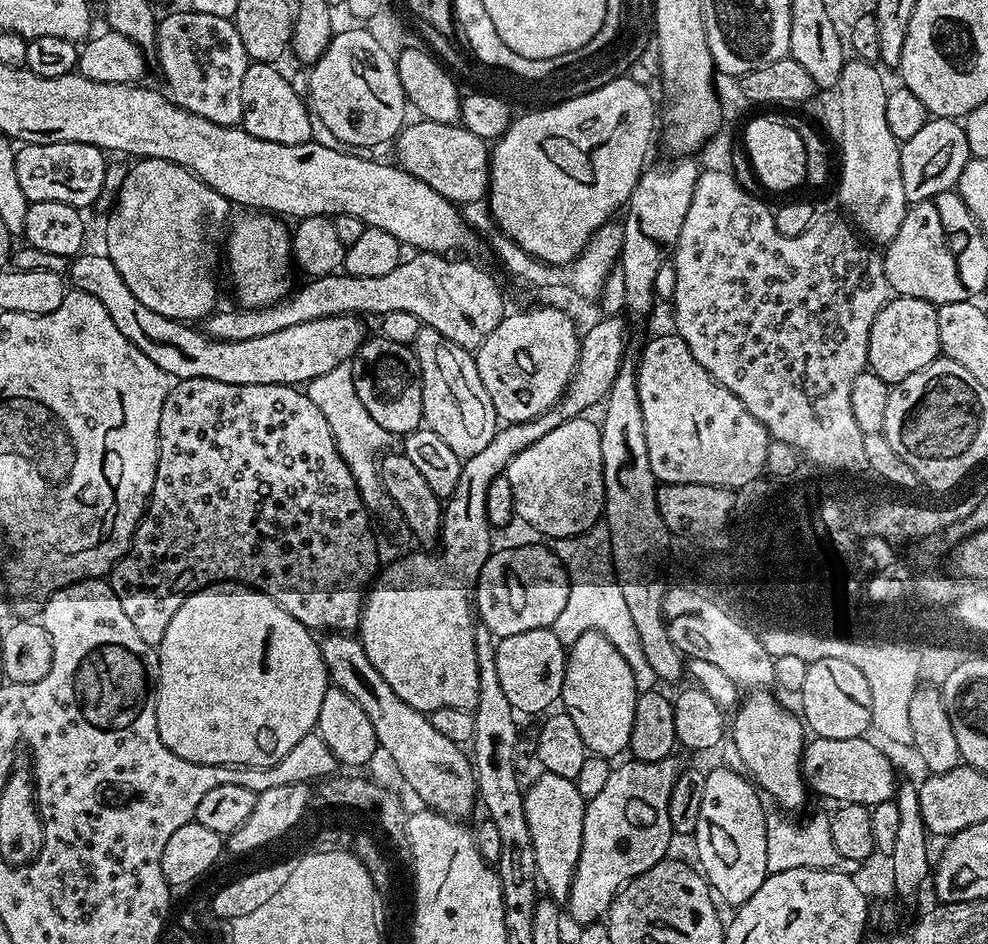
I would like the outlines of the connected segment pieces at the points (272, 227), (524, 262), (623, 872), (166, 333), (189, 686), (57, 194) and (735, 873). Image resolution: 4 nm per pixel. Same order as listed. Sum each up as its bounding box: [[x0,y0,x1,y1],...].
[[226,210,294,308],[463,200,624,301],[566,758,682,926],[71,251,366,386],[156,582,330,768],[16,142,109,210],[692,766,769,908]]

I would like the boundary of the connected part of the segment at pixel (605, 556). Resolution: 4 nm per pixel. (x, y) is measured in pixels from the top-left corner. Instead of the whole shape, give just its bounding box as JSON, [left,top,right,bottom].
[548,520,658,693]

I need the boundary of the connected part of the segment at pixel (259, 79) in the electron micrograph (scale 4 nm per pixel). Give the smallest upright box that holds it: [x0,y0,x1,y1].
[242,63,312,144]

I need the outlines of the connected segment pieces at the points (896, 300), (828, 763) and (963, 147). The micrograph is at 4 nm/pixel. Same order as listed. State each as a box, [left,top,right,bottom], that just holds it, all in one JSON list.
[[868,295,940,386],[804,738,898,804],[900,118,970,202]]

